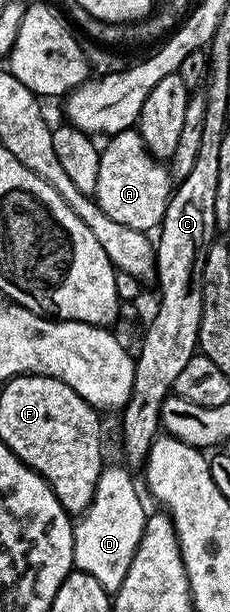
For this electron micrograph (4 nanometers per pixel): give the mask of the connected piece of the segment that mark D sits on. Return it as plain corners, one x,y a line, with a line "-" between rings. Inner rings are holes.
104,466
101,477
97,477
97,489
93,501
86,511
78,516
73,533
74,570
89,573
108,593
121,589
129,565
133,565
133,553
141,545
141,533
146,527
148,509
143,508
143,499
135,488
135,479
126,466

